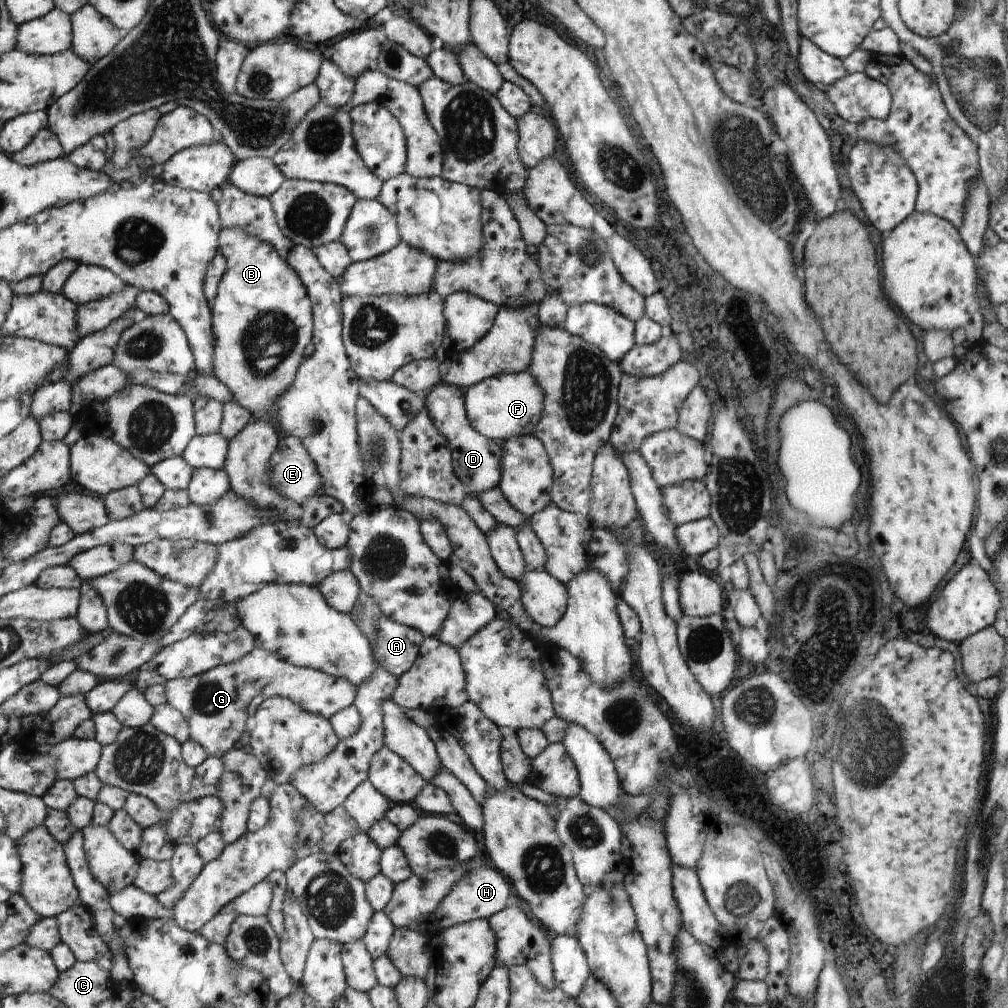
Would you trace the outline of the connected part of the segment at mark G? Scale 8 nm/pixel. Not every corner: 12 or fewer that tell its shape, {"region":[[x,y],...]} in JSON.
{"region":[[256,646],[236,662],[164,685],[210,756],[242,738],[254,696],[329,720],[349,680]]}

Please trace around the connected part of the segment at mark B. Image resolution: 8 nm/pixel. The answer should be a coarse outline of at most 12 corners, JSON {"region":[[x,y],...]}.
{"region":[[224,228],[213,372],[266,419],[313,339],[301,277]]}

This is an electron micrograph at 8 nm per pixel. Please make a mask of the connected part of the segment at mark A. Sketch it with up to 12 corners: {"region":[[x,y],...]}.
{"region":[[386,615],[375,618],[376,664],[404,674],[425,636]]}

